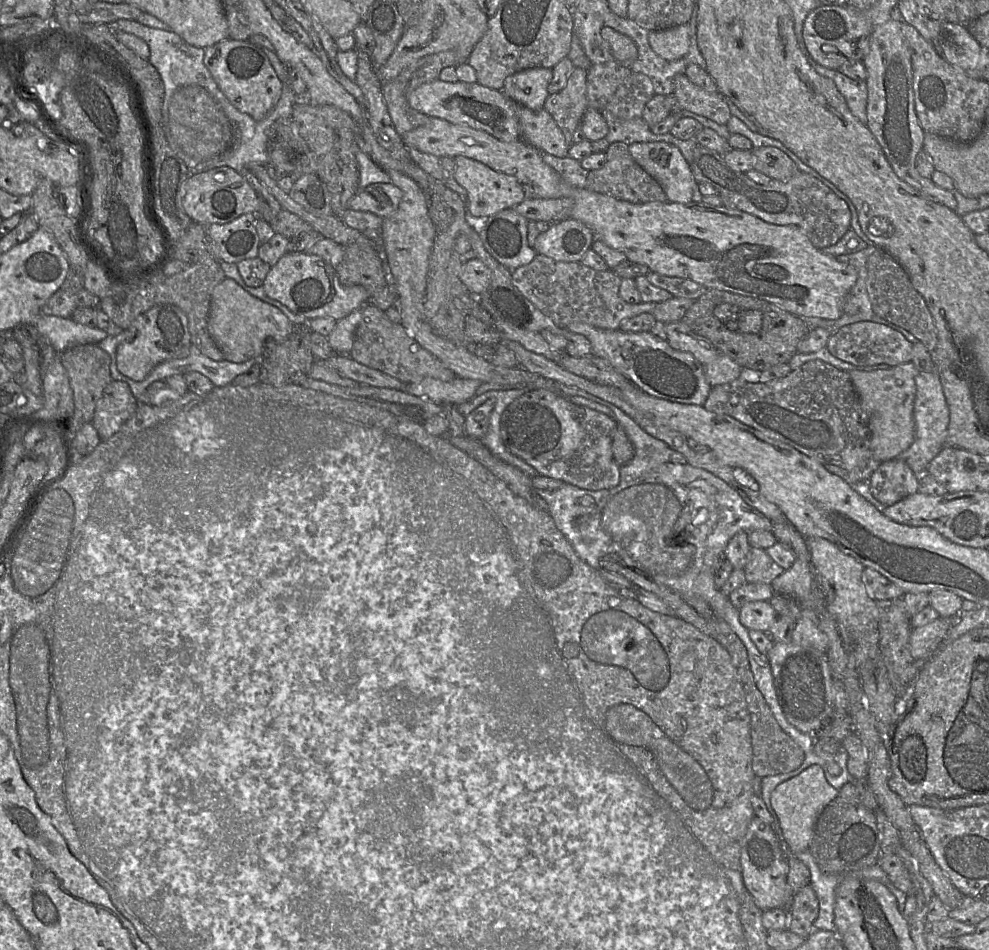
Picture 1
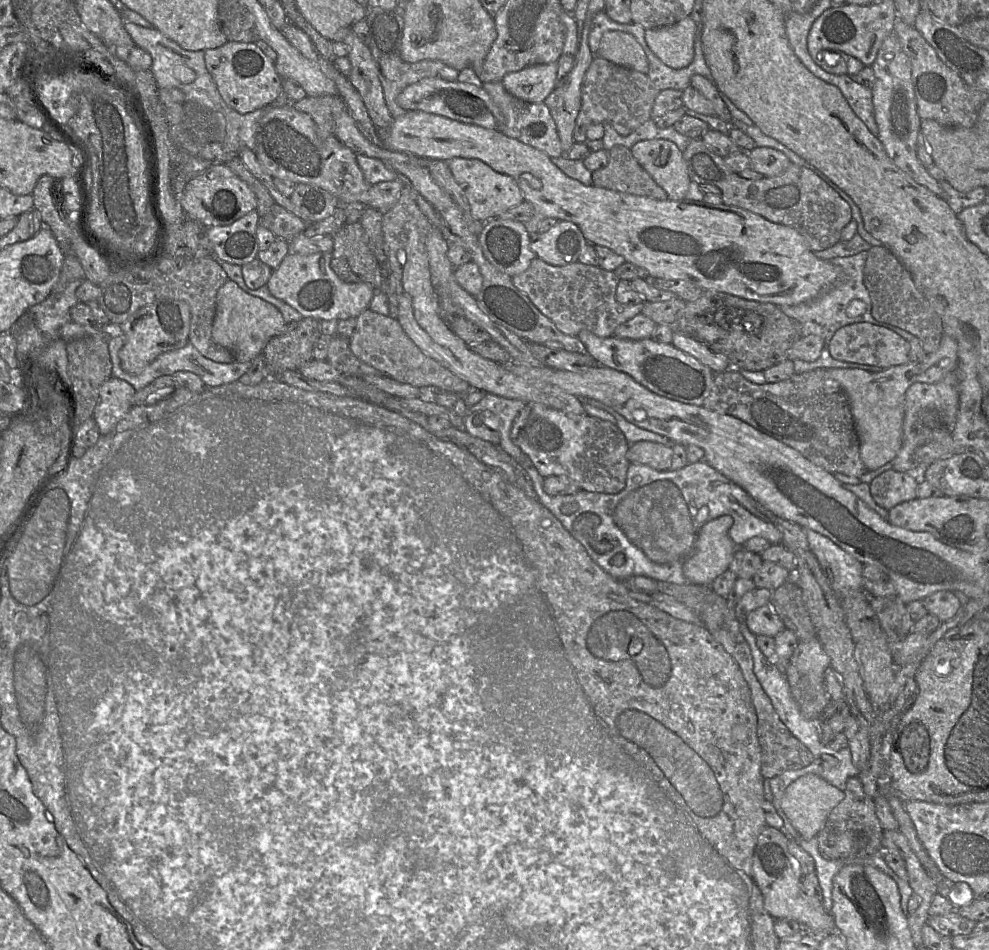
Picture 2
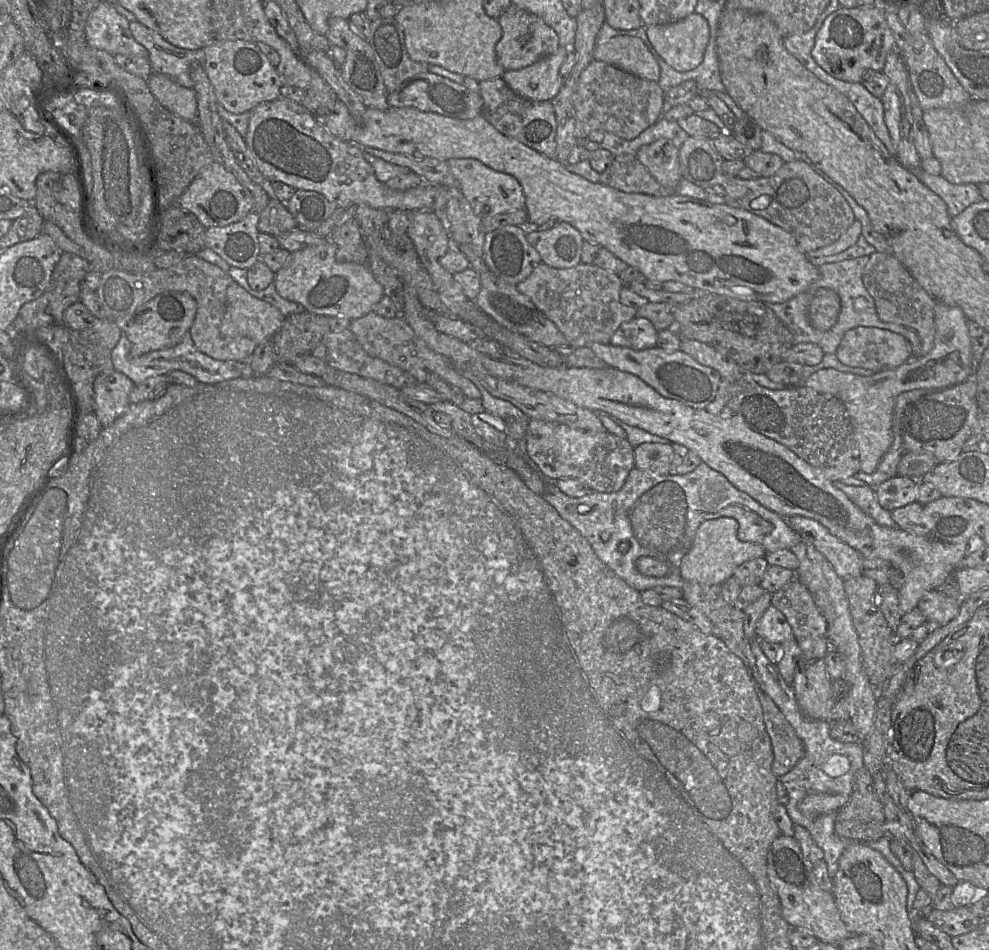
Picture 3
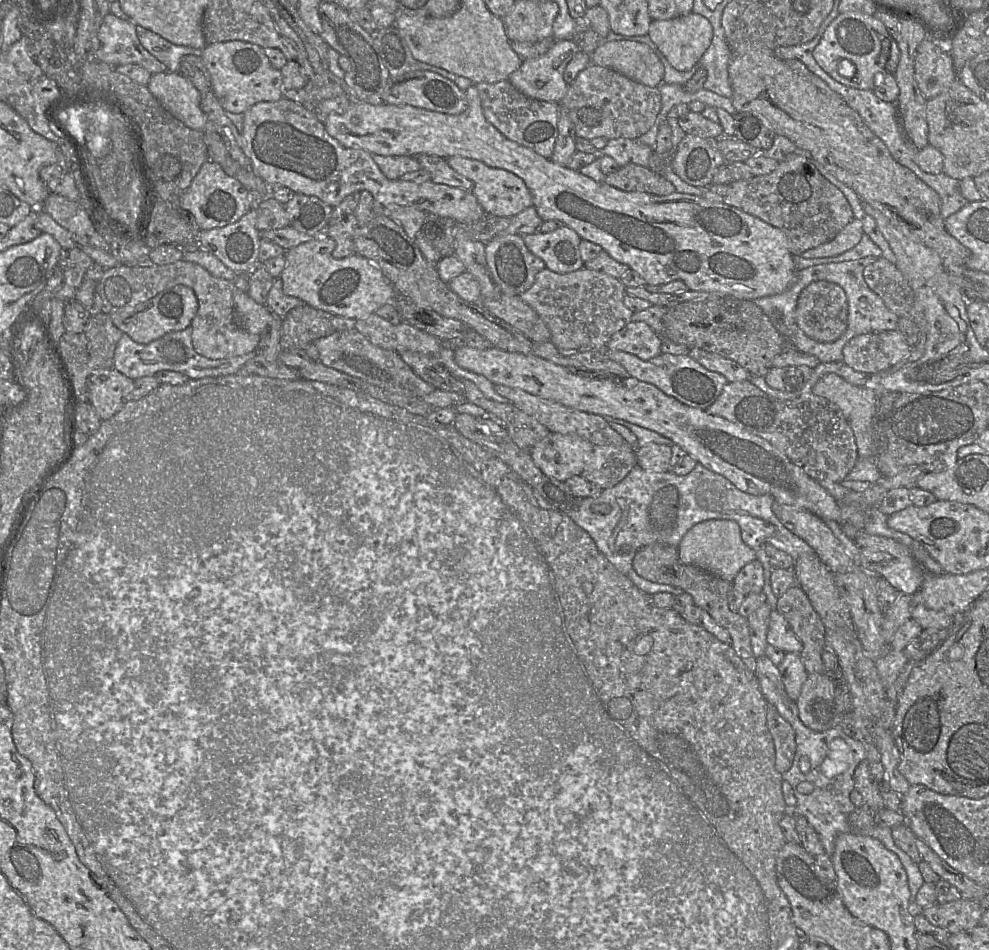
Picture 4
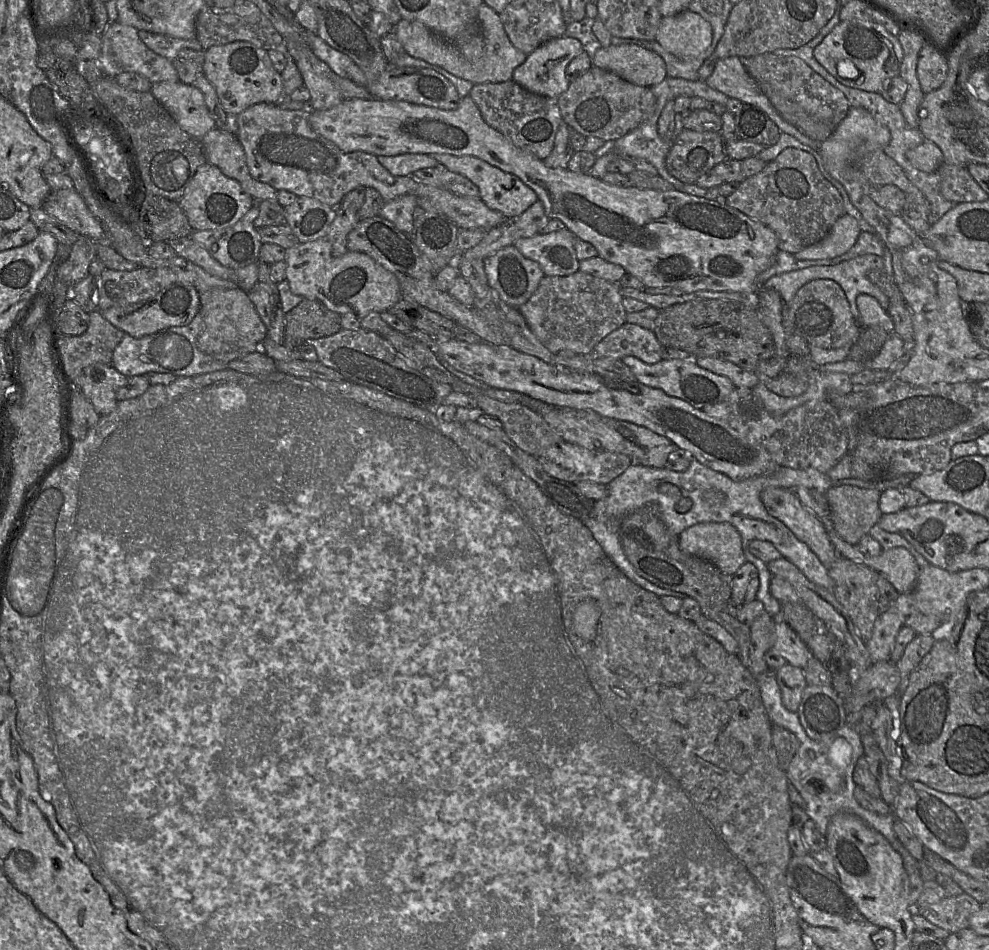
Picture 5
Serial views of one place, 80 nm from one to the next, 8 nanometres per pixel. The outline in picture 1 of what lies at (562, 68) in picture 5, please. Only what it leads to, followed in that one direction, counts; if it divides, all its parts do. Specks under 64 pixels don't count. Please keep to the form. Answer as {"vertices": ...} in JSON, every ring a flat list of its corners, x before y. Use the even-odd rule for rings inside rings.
{"vertices":[[552,68,525,69,505,79,503,93,524,107,540,110,550,95,548,85,552,77]]}

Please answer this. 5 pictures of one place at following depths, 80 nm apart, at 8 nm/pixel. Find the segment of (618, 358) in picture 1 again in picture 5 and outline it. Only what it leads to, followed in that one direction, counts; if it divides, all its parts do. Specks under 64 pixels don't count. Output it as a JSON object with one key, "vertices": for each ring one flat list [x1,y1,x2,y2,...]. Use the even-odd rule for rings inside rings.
{"vertices":[[626,356,622,361,630,367,641,384,662,389,668,395,681,398,698,409,725,401,736,387,728,377,700,367,694,360,662,359,658,363,647,364,634,356]]}

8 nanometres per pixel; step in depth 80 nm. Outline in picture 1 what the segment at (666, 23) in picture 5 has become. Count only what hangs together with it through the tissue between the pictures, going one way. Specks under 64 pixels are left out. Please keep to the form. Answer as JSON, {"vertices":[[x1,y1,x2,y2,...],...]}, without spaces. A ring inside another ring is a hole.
{"vertices":[[689,25,650,31,648,41,652,50,667,61,683,58,690,46]]}

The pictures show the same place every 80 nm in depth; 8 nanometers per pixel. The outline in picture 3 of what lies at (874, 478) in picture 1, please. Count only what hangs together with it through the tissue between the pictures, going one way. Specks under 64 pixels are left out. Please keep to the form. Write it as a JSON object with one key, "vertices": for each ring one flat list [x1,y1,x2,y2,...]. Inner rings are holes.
{"vertices":[[897,475,873,489,878,504,887,511,893,511,917,501,918,480]]}

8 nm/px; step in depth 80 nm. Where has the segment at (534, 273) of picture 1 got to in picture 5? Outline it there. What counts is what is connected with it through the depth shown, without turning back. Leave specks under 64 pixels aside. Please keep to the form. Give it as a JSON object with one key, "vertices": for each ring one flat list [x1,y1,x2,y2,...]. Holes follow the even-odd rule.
{"vertices":[[580,270,567,276,544,276,531,298,518,309,533,334,553,354,571,350,590,354,607,335,626,323,620,285]]}

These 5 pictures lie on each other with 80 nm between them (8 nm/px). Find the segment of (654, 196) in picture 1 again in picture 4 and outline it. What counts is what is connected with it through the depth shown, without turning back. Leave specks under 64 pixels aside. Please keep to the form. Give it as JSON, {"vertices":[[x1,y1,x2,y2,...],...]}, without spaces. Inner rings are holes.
{"vertices":[[633,163,605,175,604,182,622,191,639,191,654,195,669,195,676,191,675,186,660,172]]}

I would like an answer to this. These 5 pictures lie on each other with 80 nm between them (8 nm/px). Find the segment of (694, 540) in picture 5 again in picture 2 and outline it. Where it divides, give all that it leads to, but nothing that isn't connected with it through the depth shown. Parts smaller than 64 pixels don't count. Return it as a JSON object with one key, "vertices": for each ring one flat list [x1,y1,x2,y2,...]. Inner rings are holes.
{"vertices":[[724,515,709,521,701,528,694,550,683,561,682,565,683,574,689,584,710,586,719,575,729,569,734,554,740,548,761,554,772,545,762,537,753,537,742,545,736,545,729,537,729,529,732,525,733,518]]}

